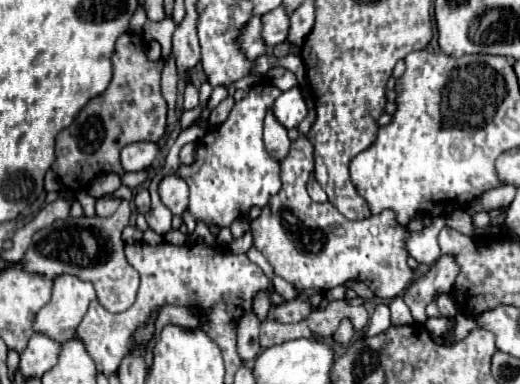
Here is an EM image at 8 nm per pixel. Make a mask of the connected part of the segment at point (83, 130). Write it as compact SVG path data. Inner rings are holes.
M133 32L123 34L113 50L113 78L101 96L91 98L77 114L77 118L57 134L53 172L71 192L85 190L101 172L125 174L119 162L123 146L149 140L157 142L165 132L167 102L161 96L161 72L165 60L151 62L145 56L145 46L139 44Z

